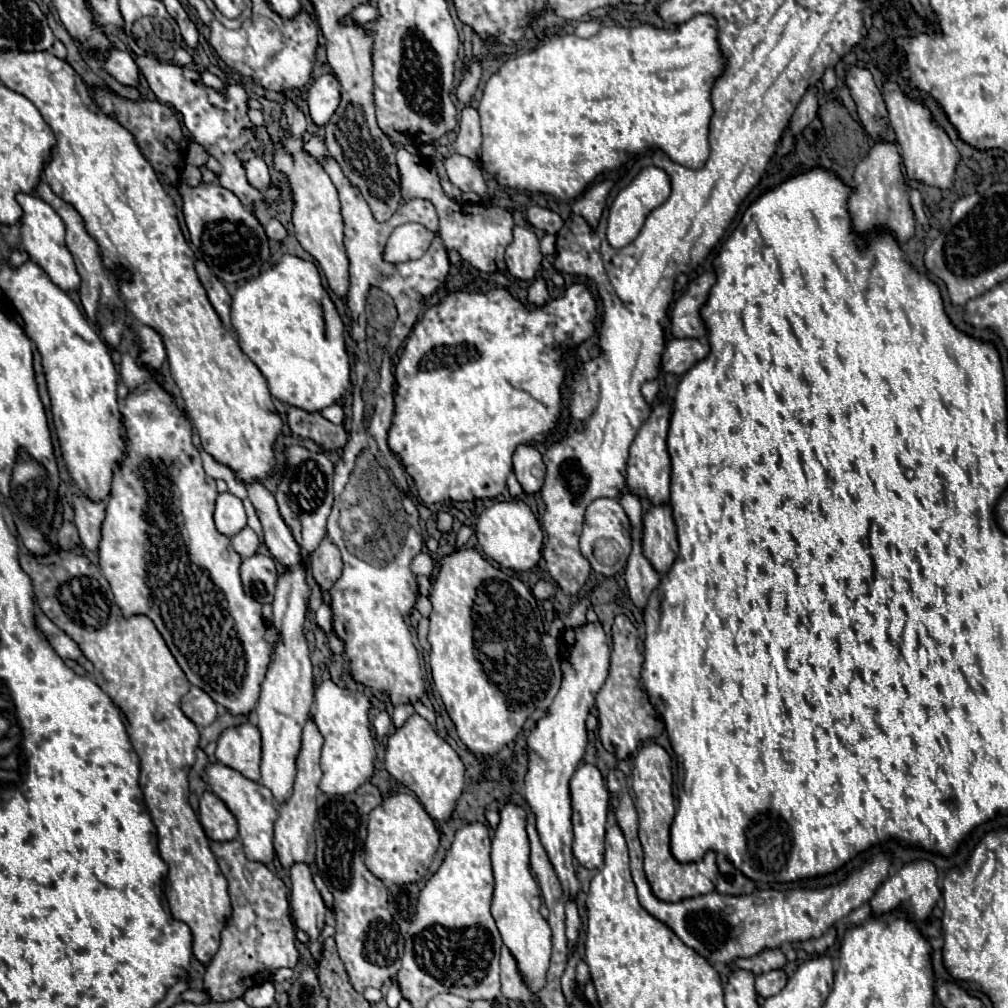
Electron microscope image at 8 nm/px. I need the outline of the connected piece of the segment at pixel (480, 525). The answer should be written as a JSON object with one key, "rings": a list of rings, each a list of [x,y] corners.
{"rings":[[[520,499],[496,501],[492,507],[484,509],[476,521],[474,533],[476,533],[478,545],[482,547],[482,551],[494,561],[498,561],[502,567],[510,567],[516,571],[528,571],[542,557],[540,553],[542,551],[542,529],[532,509]]]}

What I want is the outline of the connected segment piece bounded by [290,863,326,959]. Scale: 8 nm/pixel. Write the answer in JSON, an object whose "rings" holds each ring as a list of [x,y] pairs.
{"rings":[[[294,863],[290,867],[290,879],[292,879],[292,911],[296,925],[310,935],[310,951],[314,959],[320,957],[320,943],[316,941],[322,927],[324,927],[324,901],[314,887],[312,871],[306,863]]]}

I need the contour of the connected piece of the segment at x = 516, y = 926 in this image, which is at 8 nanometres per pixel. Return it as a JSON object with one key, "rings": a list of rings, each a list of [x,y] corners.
{"rings":[[[510,799],[500,809],[500,823],[494,831],[492,839],[492,869],[494,869],[494,901],[492,901],[492,915],[498,923],[500,935],[504,945],[518,961],[518,969],[522,977],[534,991],[546,983],[546,967],[550,963],[550,927],[546,919],[540,915],[540,887],[530,871],[530,843],[526,833],[526,809],[522,805],[512,803]]]}

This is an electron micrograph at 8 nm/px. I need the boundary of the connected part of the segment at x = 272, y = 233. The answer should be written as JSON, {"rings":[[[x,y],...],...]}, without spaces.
{"rings":[[[270,219],[264,229],[266,229],[268,237],[274,239],[274,241],[282,241],[286,237],[286,229],[284,229],[284,225],[278,219]]]}

